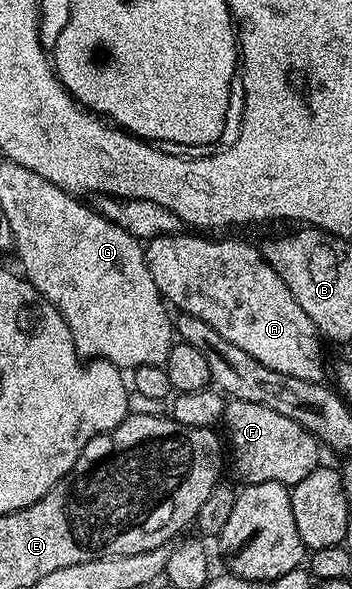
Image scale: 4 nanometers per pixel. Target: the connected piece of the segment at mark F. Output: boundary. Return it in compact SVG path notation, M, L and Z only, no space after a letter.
M239 399L229 400L225 407L222 427L223 430L224 428L226 429L226 435L224 431L224 439L228 450L228 471L231 471L233 477L240 481L239 484L262 484L264 481L276 481L278 484L284 484L291 487L302 481L308 473L314 472L315 469L321 464L322 459L320 459L320 450L322 449L315 436L311 434L310 431L303 429L298 422L292 421L291 418L284 417L283 414L276 413L275 410L269 409L268 406L258 405L256 402L240 401Z

